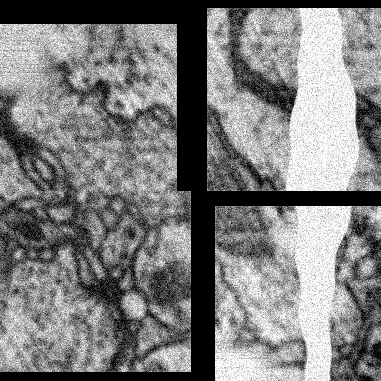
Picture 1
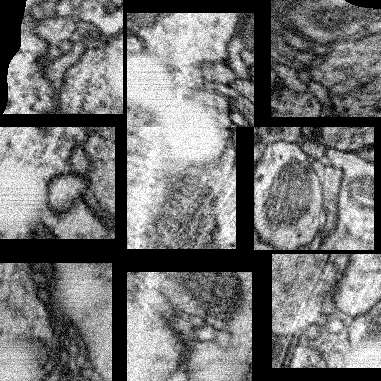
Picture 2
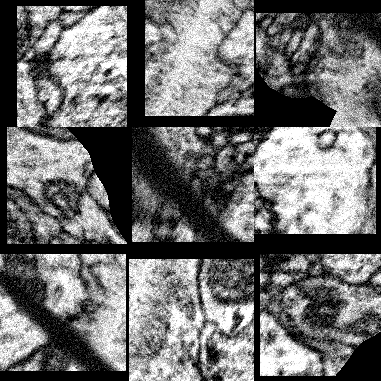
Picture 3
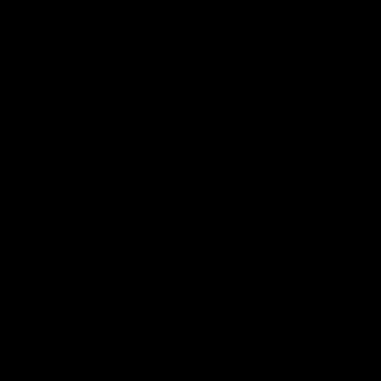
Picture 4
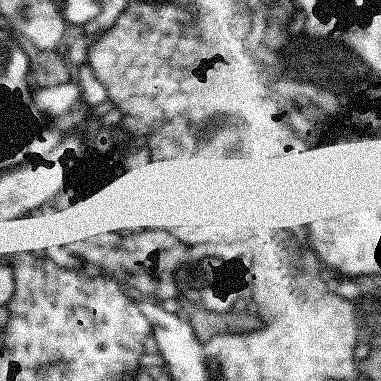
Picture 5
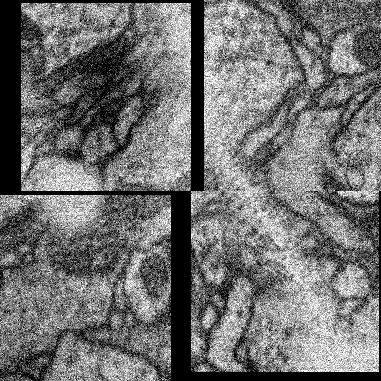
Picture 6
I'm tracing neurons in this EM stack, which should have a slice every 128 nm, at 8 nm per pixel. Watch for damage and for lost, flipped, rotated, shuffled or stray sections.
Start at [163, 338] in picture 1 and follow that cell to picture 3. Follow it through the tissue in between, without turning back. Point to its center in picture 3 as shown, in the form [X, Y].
[44, 224]

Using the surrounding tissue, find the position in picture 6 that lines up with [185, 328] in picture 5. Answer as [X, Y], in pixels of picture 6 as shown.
[205, 347]

